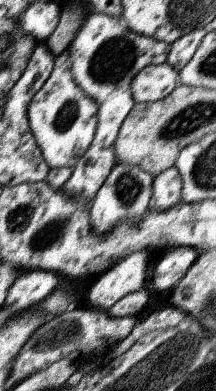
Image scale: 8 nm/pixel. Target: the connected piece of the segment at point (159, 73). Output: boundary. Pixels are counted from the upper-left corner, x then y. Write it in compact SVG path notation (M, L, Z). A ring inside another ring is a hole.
M169 63L142 68L132 80L131 92L136 103L163 100L178 85L179 71Z

